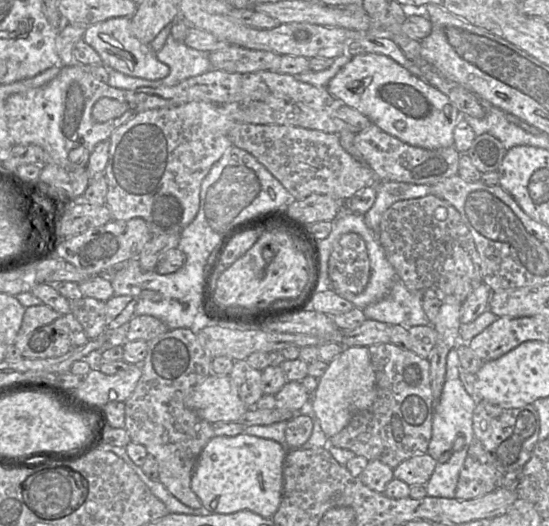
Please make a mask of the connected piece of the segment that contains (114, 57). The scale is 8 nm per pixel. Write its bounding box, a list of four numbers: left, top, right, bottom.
[83,17,169,80]

